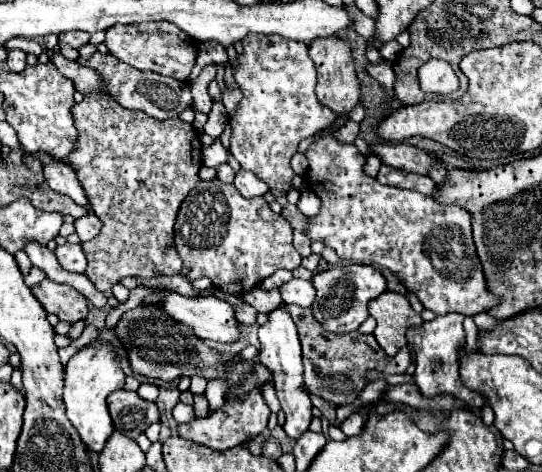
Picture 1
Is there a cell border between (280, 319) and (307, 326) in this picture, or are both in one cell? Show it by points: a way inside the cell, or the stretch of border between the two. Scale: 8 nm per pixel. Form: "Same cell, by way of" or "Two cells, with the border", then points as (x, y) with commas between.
Two cells, with the border (284, 306), (287, 313), (291, 314), (298, 331), (302, 347), (304, 382), (306, 390), (310, 394)

